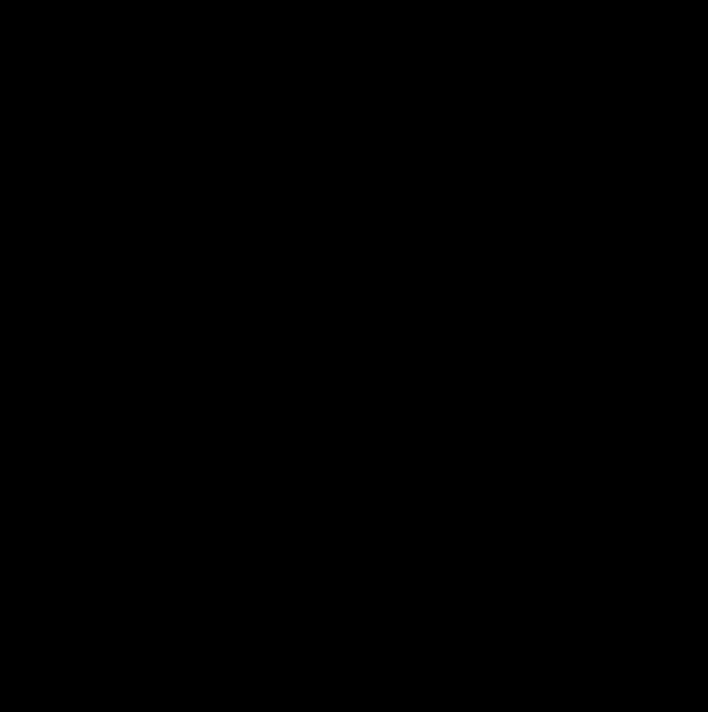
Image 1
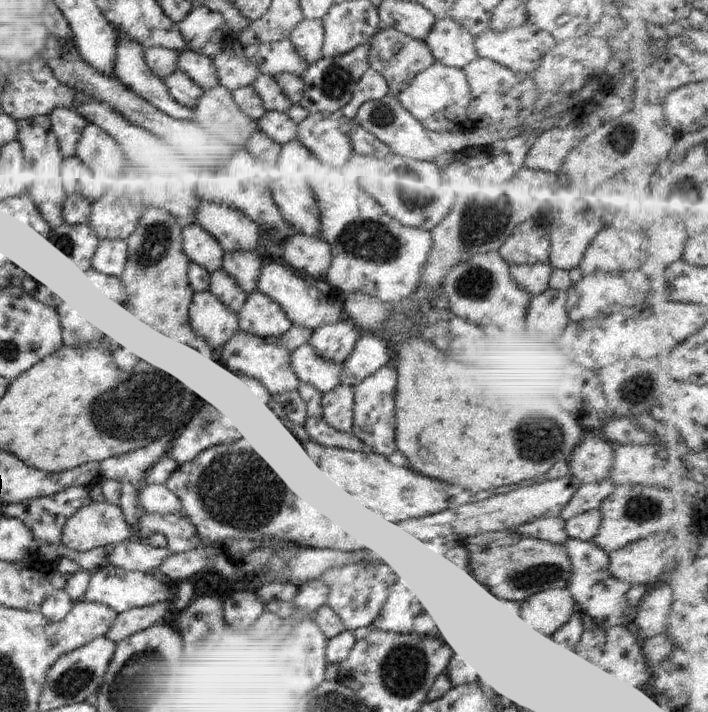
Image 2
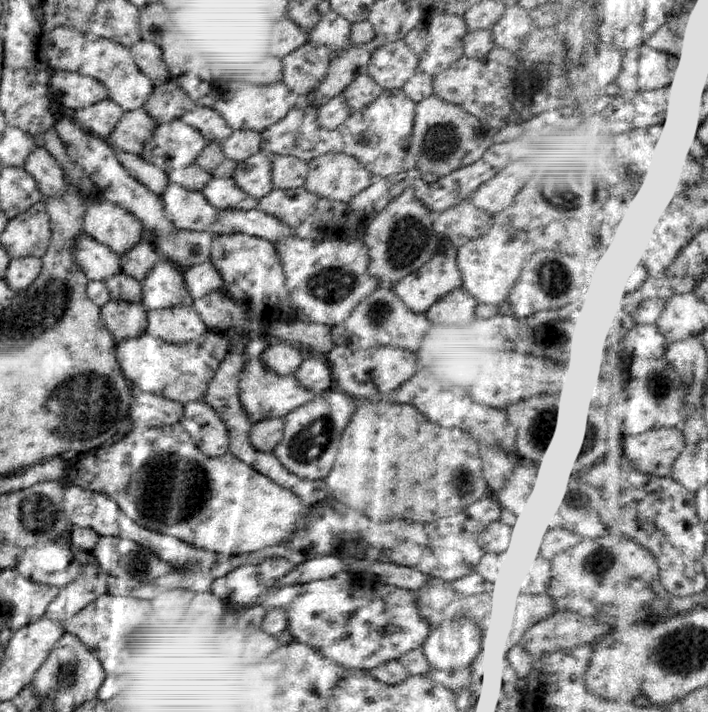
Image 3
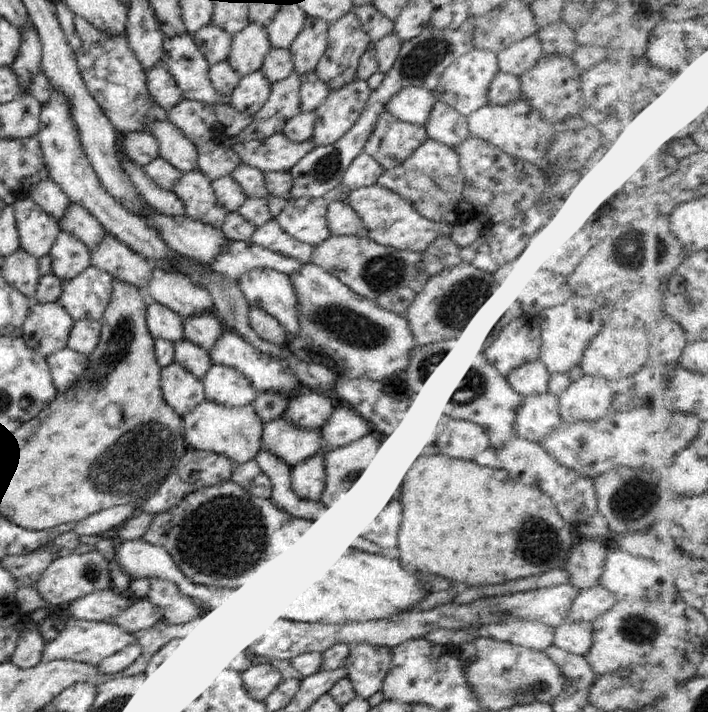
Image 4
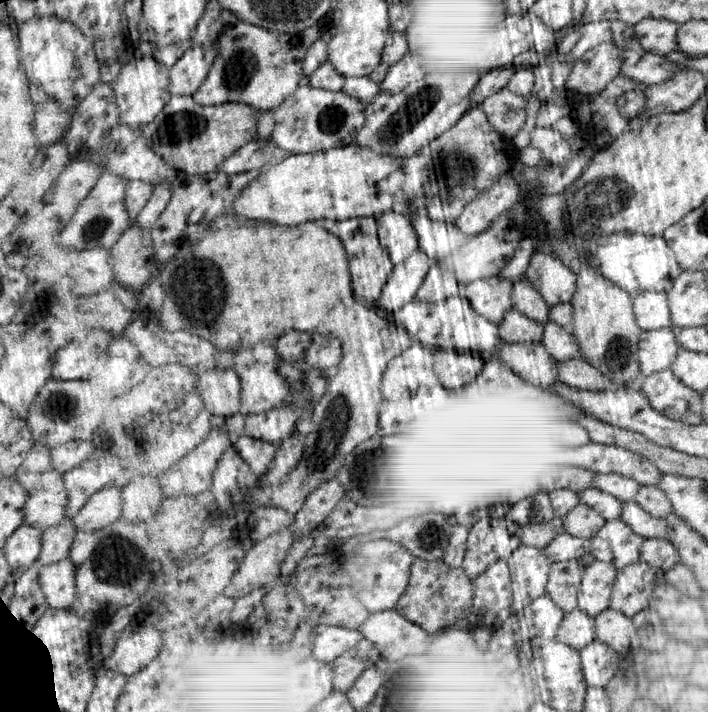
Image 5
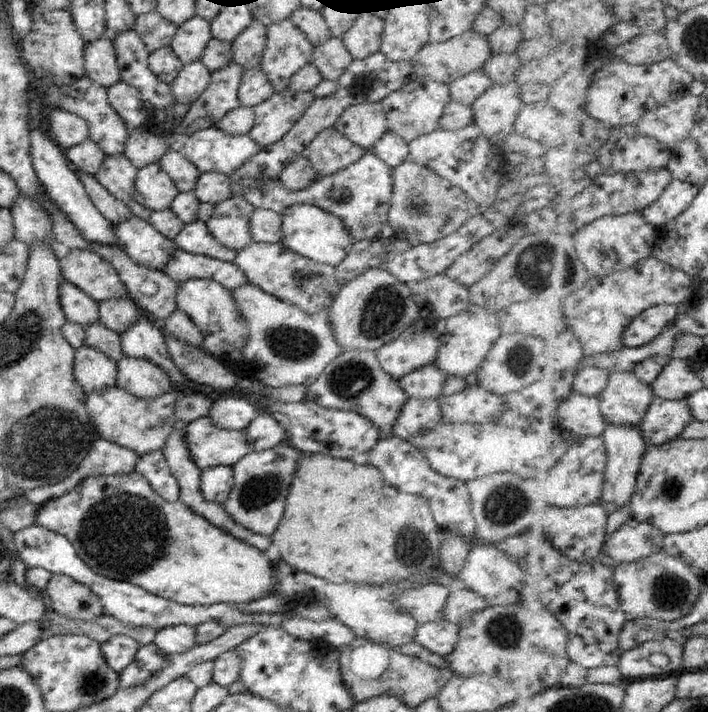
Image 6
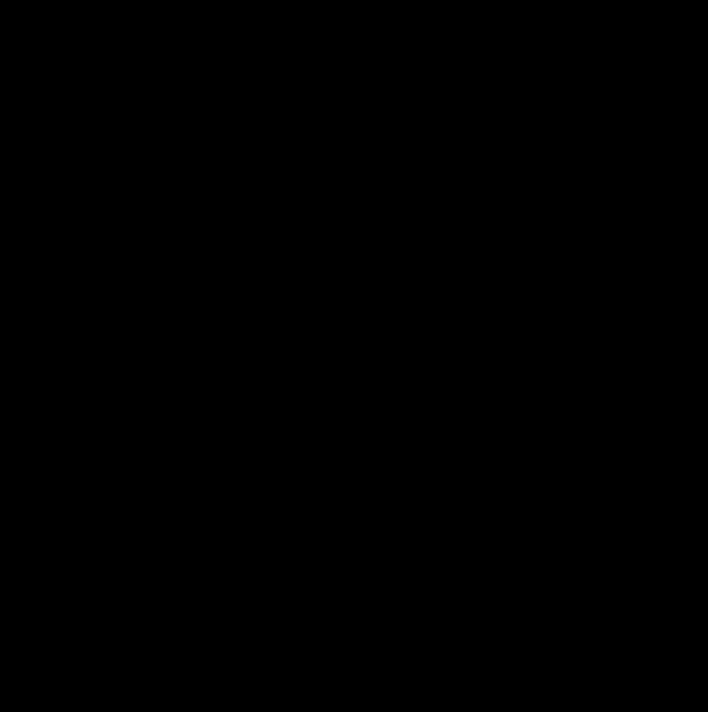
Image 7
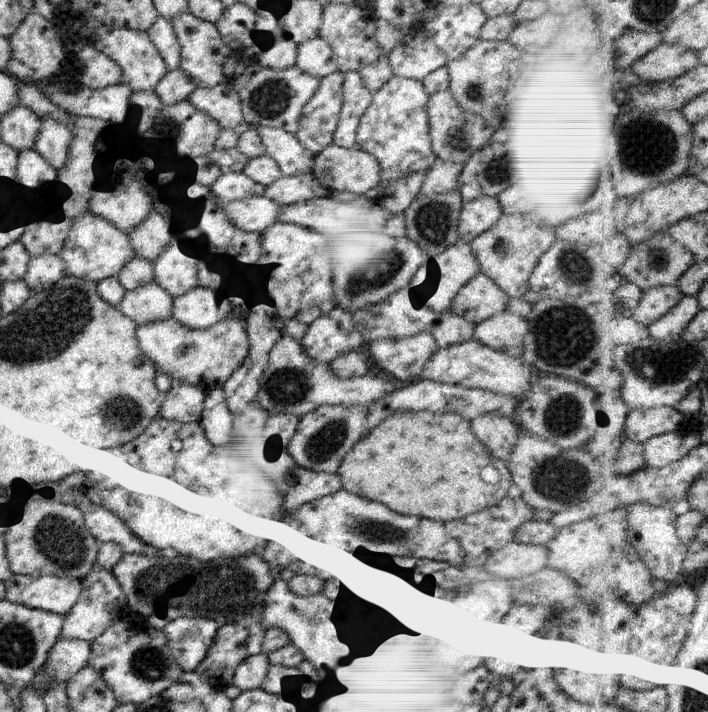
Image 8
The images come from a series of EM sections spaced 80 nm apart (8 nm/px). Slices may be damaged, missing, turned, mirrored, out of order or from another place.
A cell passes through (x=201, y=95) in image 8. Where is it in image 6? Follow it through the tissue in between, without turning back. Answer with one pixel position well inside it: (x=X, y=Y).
(x=175, y=165)

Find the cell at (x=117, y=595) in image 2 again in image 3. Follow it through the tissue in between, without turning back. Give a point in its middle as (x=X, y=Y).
(x=11, y=602)

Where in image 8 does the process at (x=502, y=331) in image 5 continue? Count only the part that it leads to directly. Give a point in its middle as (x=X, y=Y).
(x=151, y=239)

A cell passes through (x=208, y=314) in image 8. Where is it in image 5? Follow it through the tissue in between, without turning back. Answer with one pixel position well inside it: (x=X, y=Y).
(x=491, y=296)

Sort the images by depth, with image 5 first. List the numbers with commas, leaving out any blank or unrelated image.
5, 2, 4, 6, 3, 8

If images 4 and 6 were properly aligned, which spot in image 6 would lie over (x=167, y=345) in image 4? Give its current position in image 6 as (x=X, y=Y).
(x=85, y=334)

